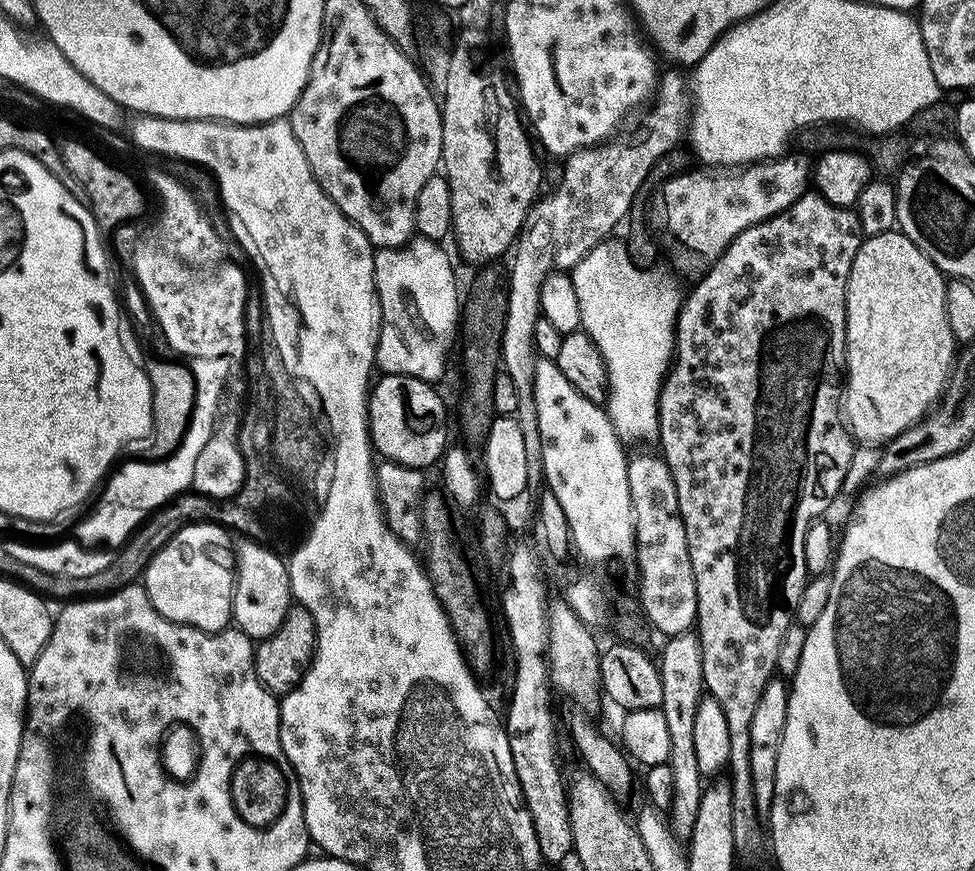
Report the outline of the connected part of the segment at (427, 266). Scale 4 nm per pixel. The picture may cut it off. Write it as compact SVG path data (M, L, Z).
M416 236L402 248L381 248L373 253L375 286L383 316L378 344L400 344L396 348L381 348L377 344L377 367L383 373L421 377L426 365L432 366L432 372L436 376L442 372L446 352L460 322L460 297L458 298L456 276L452 262L442 248L444 247L437 241Z

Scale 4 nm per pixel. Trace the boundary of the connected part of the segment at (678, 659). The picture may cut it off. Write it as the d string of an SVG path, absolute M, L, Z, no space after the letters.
M691 631L663 641L664 653L658 656L658 667L662 678L662 702L660 711L670 729L670 754L668 763L674 774L674 798L670 809L670 827L677 837L691 837L694 820L698 818L698 806L704 796L705 779L698 770L698 758L694 751L694 714L698 702L705 695L704 675L702 674L702 654L699 639Z

